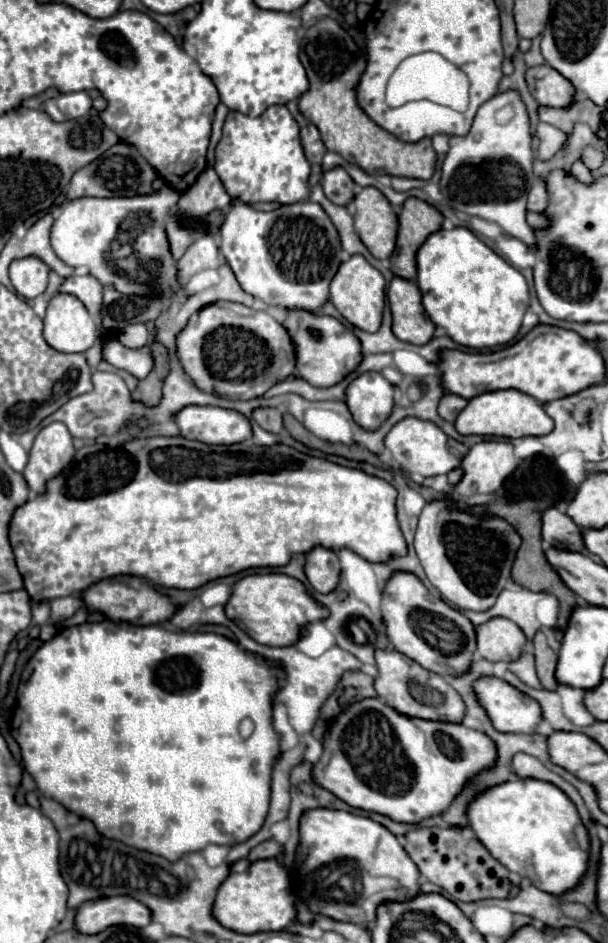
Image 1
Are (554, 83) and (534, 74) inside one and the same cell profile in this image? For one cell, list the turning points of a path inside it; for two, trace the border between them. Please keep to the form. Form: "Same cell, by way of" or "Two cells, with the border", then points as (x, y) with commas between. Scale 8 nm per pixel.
Same cell, by way of (549, 73)

